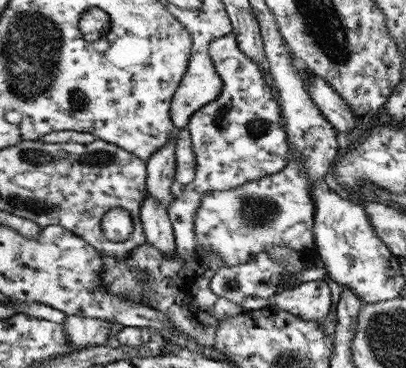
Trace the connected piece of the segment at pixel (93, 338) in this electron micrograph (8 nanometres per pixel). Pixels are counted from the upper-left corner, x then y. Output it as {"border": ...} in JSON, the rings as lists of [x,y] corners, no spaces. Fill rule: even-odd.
{"border":[[[67,316],[62,323],[70,346],[83,349],[107,345],[107,334],[113,321],[81,316]]]}

